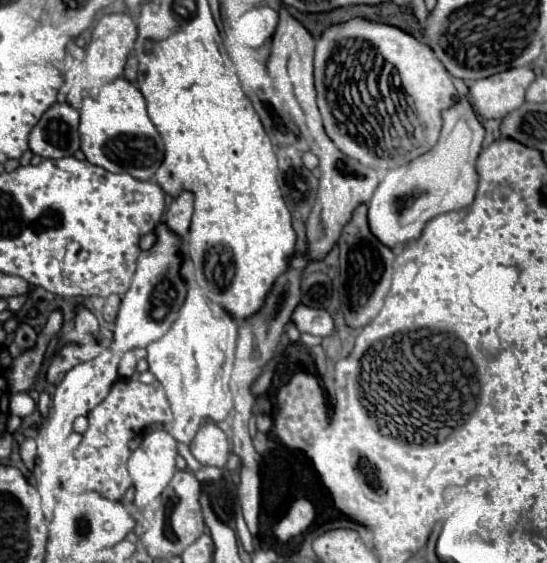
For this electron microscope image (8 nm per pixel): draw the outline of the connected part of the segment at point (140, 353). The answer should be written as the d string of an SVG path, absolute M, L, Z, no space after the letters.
M132 349L120 359L120 375L134 375L134 367L140 359L146 357L146 349Z

